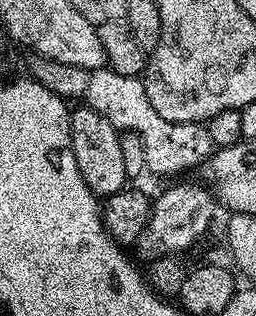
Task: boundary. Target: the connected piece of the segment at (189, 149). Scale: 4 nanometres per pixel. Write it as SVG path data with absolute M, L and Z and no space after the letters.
M108 67L95 69L88 81L84 101L87 108L99 111L114 127L137 135L144 147L146 169L151 173L170 175L201 166L213 153L214 146L205 124L176 123L163 119L149 103L141 78L114 73Z

